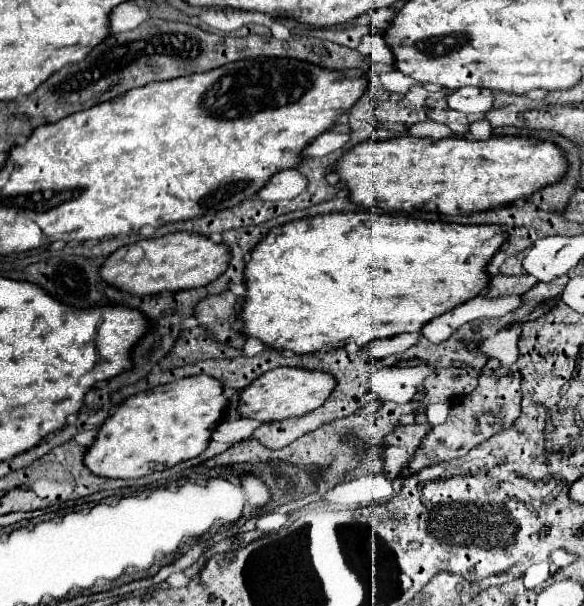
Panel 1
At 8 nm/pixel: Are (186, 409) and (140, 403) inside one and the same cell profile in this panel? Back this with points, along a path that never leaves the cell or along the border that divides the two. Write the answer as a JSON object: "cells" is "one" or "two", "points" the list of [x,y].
{"cells":"one","points":[[147,405]]}

